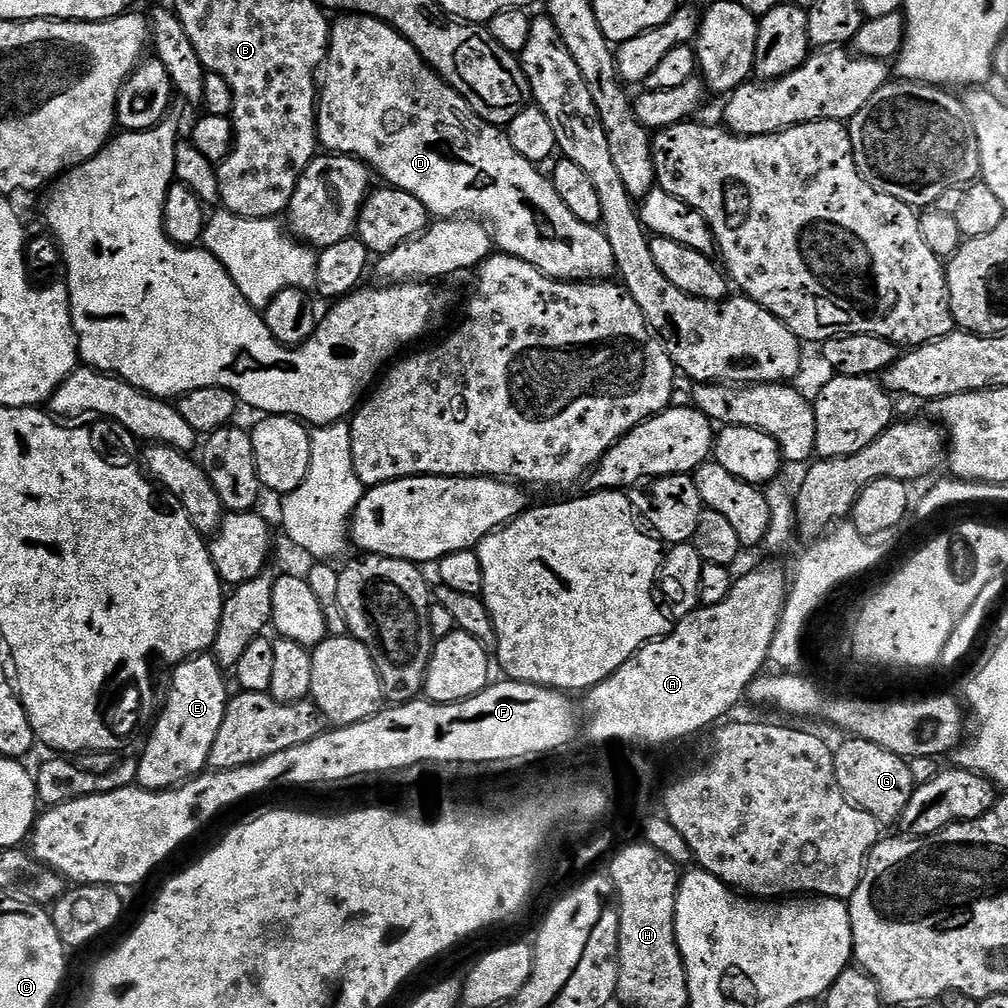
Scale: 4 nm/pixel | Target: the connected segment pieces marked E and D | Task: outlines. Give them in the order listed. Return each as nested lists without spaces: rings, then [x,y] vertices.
[[[201,654],[199,656],[191,656],[188,660],[179,661],[175,665],[176,673],[172,676],[172,685],[168,688],[168,701],[163,701],[162,707],[159,709],[156,725],[148,734],[147,740],[143,741],[142,749],[144,753],[139,753],[138,759],[140,765],[138,766],[138,778],[136,784],[141,788],[149,788],[152,792],[163,792],[166,788],[174,788],[184,783],[186,780],[192,779],[194,776],[200,775],[201,772],[208,768],[208,759],[210,758],[210,746],[214,746],[214,738],[218,738],[218,729],[222,726],[222,718],[228,709],[228,701],[230,699],[230,691],[224,685],[224,676],[226,676],[225,669],[218,666],[218,662],[210,654]]]
[[[340,14],[335,17],[331,21],[332,26],[332,38],[328,43],[328,56],[325,58],[324,63],[322,65],[322,79],[318,84],[318,107],[316,109],[316,135],[318,137],[318,144],[321,149],[327,150],[332,154],[339,154],[341,156],[354,156],[357,160],[361,160],[363,164],[368,165],[369,168],[372,169],[373,173],[377,177],[380,176],[385,185],[401,188],[402,190],[406,190],[410,194],[414,194],[414,198],[418,198],[418,202],[422,202],[422,206],[426,206],[428,208],[429,213],[433,217],[436,218],[460,218],[460,217],[468,217],[475,218],[485,225],[490,226],[490,231],[492,234],[492,239],[494,241],[495,247],[499,249],[501,253],[507,254],[509,256],[516,256],[522,262],[526,262],[527,264],[532,264],[534,267],[539,270],[539,272],[544,272],[547,276],[552,276],[556,280],[567,280],[569,282],[604,282],[609,278],[615,277],[617,275],[616,271],[616,263],[614,262],[614,250],[610,250],[610,242],[606,238],[606,234],[604,233],[603,228],[595,225],[595,224],[587,224],[586,222],[582,222],[582,218],[574,218],[574,214],[570,214],[570,206],[566,206],[566,202],[562,202],[562,198],[558,198],[558,190],[552,184],[551,179],[547,175],[544,176],[540,173],[541,169],[537,167],[535,164],[531,164],[526,158],[522,158],[522,154],[518,154],[518,150],[514,150],[514,146],[510,141],[508,141],[507,131],[501,130],[497,125],[490,124],[488,121],[483,120],[476,111],[473,110],[472,107],[468,104],[466,100],[463,100],[460,97],[460,94],[454,91],[453,88],[449,86],[443,78],[441,78],[438,72],[435,72],[431,66],[426,63],[426,61],[422,58],[422,54],[418,49],[414,47],[414,45],[407,40],[404,35],[397,30],[397,28],[392,28],[386,22],[382,22],[378,18],[374,18],[373,16],[361,16],[359,14]]]

